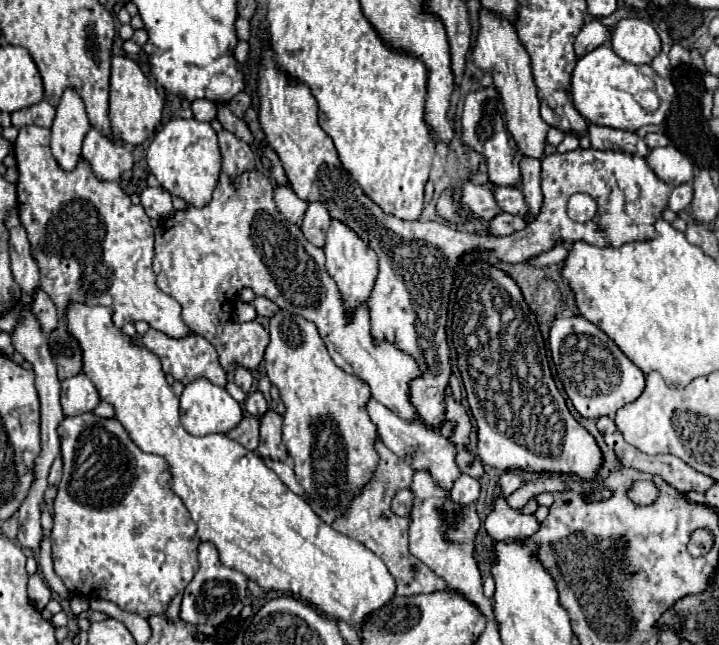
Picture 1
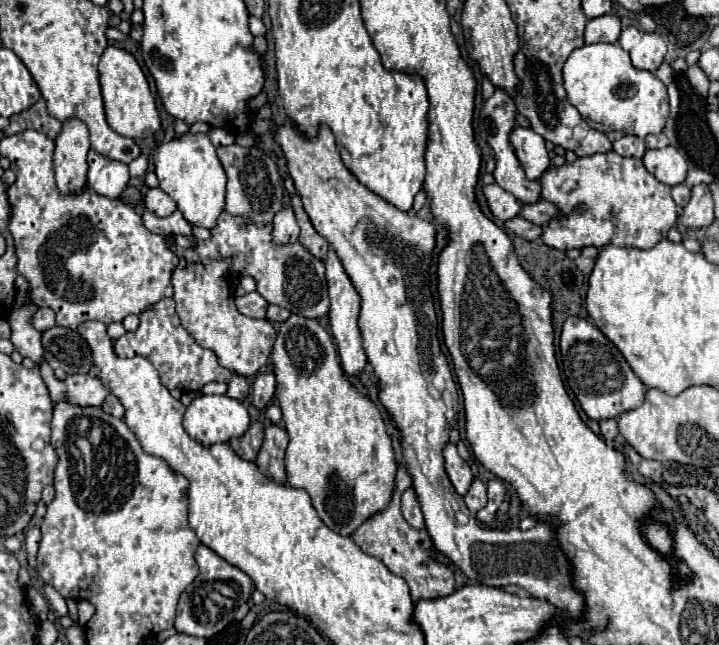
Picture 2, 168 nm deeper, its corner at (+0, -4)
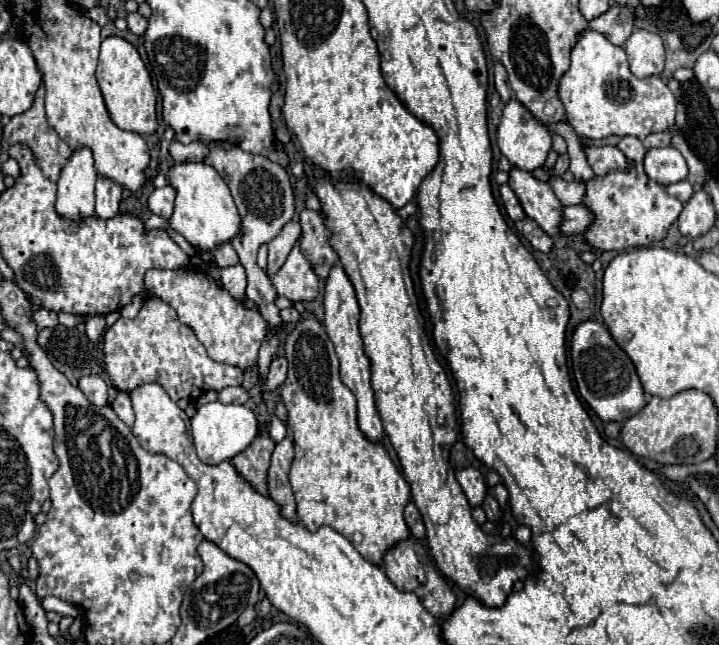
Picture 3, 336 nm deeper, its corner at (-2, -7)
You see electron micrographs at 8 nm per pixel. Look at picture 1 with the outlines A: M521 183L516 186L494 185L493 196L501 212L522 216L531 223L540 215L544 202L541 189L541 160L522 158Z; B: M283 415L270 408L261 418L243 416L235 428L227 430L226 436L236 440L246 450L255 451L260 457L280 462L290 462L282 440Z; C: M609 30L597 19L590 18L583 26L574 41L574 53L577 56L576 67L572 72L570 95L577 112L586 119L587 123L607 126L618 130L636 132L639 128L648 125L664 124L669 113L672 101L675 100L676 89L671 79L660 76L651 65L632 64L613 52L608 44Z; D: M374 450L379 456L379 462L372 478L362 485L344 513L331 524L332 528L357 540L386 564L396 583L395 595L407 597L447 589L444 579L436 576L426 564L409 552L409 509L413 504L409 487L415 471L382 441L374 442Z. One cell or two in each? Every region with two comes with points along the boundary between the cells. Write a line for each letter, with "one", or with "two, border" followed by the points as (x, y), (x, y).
A: two, border (520, 184), (520, 190), (527, 208), (527, 214), (523, 217)
B: two, border (259, 419), (258, 443), (254, 448), (255, 450)
C: two, border (607, 44), (598, 45), (577, 58)
D: two, border (408, 489), (401, 488), (390, 500), (390, 508), (396, 514), (408, 517)

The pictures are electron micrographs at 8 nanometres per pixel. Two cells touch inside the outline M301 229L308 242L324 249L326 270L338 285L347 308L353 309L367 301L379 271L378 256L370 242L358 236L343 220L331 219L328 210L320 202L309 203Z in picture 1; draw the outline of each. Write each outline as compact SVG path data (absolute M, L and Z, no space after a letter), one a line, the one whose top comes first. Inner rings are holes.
M320 202L309 203L301 225L304 237L308 242L323 248L331 223L331 217Z
M331 219L326 236L325 267L328 275L338 285L340 293L347 308L353 309L357 304L367 301L374 288L376 277L378 277L379 260L368 240L358 236L343 220Z

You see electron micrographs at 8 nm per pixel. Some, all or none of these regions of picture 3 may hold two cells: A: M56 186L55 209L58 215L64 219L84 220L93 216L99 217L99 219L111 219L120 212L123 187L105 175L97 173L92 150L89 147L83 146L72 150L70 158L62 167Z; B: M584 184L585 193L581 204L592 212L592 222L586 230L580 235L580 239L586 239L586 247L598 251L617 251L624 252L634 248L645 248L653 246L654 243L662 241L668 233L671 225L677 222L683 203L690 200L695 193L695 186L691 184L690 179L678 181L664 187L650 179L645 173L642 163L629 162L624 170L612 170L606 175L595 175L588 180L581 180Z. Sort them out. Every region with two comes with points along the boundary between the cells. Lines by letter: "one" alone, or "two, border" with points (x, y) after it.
A: two, border (99, 174), (94, 184), (95, 215)
B: two, border (665, 187), (665, 190), (682, 204)

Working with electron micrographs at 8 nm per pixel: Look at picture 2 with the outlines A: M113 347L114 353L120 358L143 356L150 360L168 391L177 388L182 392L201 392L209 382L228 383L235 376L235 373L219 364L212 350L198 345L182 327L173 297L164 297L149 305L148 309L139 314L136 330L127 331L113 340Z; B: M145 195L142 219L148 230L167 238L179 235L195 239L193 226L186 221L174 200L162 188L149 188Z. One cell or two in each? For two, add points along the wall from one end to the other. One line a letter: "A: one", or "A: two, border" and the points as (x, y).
A: one
B: two, border (145, 209), (162, 217), (169, 215), (177, 209)

